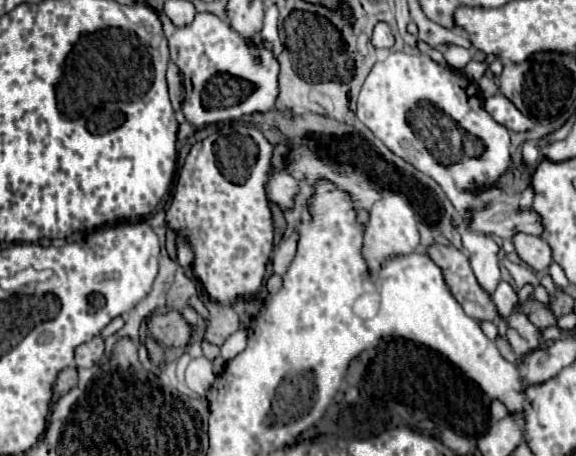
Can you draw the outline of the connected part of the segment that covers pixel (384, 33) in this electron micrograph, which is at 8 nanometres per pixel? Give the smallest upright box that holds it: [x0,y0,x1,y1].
[373,23,395,49]

